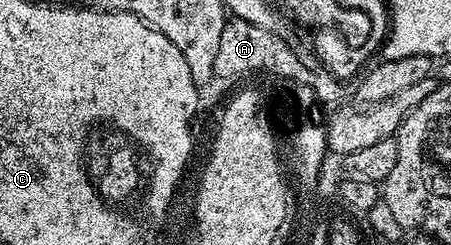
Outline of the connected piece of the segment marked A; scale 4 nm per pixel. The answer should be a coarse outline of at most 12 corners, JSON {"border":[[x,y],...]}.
{"border":[[229,17],[216,78],[274,73],[304,83],[328,108],[349,83],[311,70],[274,32]]}

